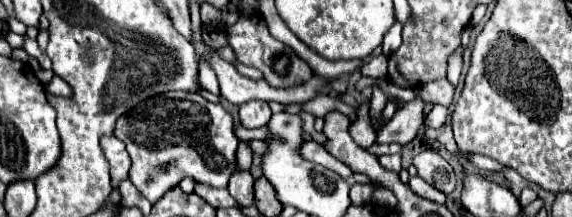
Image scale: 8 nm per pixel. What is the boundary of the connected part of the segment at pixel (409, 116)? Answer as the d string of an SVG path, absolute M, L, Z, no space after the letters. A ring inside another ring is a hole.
M414 97L412 101L404 103L400 111L396 111L396 115L386 123L386 127L382 127L378 131L378 139L376 143L400 143L400 145L406 145L410 143L420 125L424 123L424 101L420 101L420 97Z

